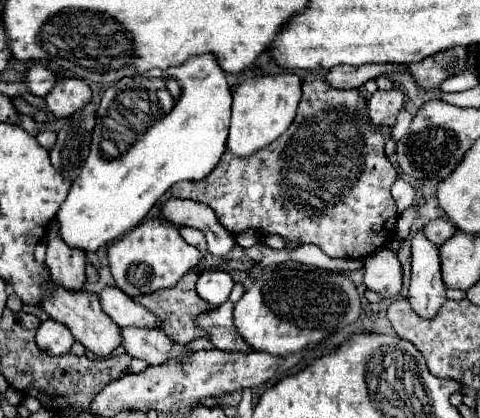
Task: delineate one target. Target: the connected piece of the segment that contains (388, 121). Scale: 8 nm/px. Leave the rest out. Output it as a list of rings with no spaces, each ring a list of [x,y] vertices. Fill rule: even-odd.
[[[398,89],[376,91],[368,101],[370,121],[378,127],[394,127],[396,115],[404,105],[404,95]]]

